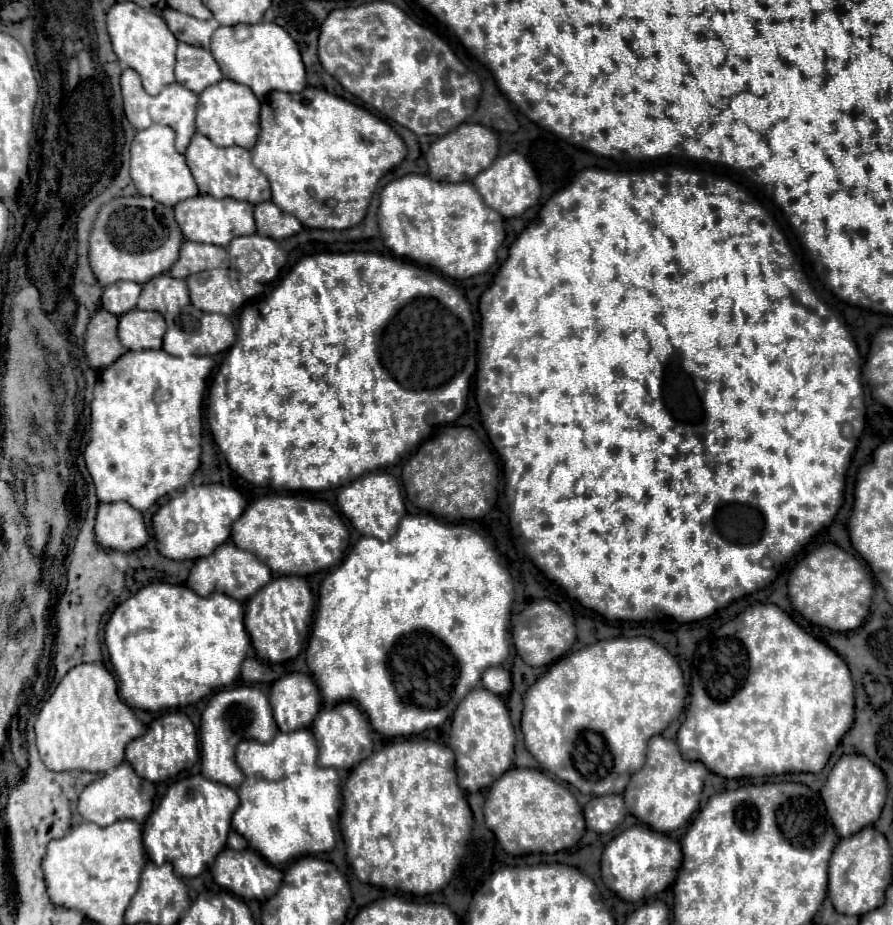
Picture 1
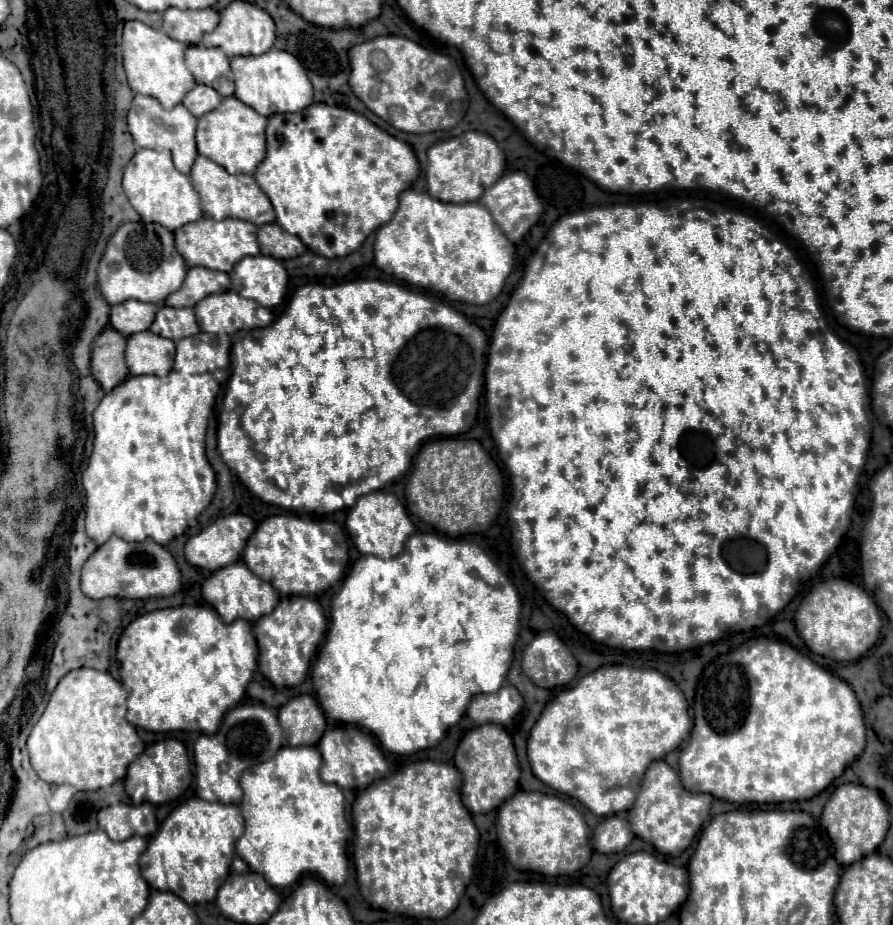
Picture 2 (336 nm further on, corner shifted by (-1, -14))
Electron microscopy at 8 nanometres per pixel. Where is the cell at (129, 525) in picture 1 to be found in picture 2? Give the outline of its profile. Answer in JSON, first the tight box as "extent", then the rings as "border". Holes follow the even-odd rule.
{"extent":[81,536,181,600],"border":[[[113,536],[107,544],[97,548],[97,552],[87,560],[81,572],[81,592],[91,600],[167,598],[177,594],[179,590],[181,590],[181,572],[177,568],[175,558],[167,552],[167,548],[155,544],[153,540],[125,542]]]}

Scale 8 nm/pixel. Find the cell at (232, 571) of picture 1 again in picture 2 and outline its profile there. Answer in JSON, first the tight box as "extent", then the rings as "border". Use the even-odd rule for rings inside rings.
{"extent":[201,562,279,622],"border":[[[235,562],[235,564],[229,564],[229,566],[213,572],[205,580],[201,590],[203,590],[203,598],[207,600],[207,604],[217,610],[217,614],[223,618],[223,622],[233,622],[237,618],[253,622],[259,616],[273,612],[275,604],[279,602],[277,590],[271,584],[267,584],[265,580],[259,580],[243,562]]]}

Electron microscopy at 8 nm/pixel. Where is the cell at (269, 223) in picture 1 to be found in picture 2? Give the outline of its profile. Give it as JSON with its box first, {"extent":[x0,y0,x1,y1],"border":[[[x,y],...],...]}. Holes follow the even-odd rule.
{"extent":[257,224,305,260],"border":[[[265,224],[257,232],[257,240],[261,246],[261,254],[273,256],[277,260],[289,260],[297,258],[305,252],[303,242],[297,236],[291,236],[285,232],[279,224]]]}

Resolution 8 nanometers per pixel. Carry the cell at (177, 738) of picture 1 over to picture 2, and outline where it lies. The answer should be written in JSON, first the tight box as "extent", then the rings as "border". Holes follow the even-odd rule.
{"extent":[125,740,191,804],"border":[[[163,740],[155,742],[145,748],[145,752],[129,766],[127,778],[125,778],[125,792],[133,800],[133,804],[165,804],[181,796],[181,792],[191,784],[191,772],[189,772],[189,758],[177,740]]]}

